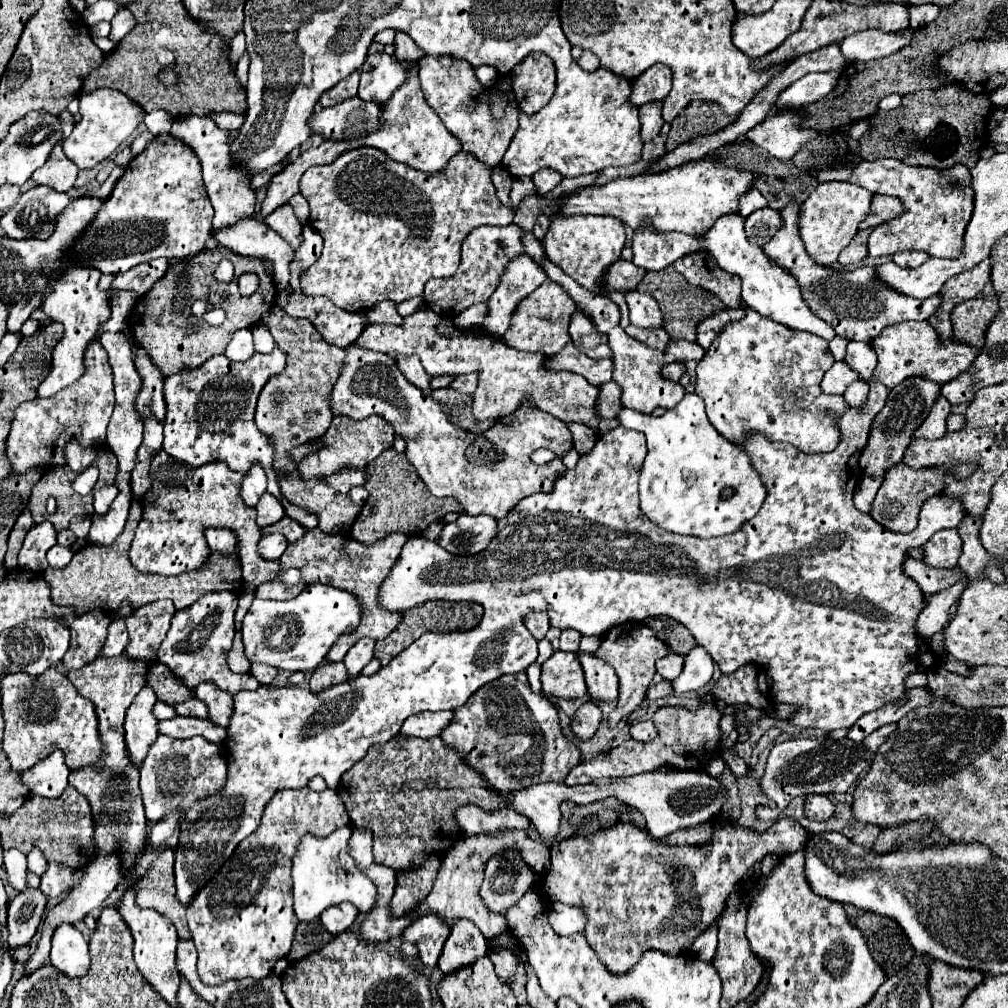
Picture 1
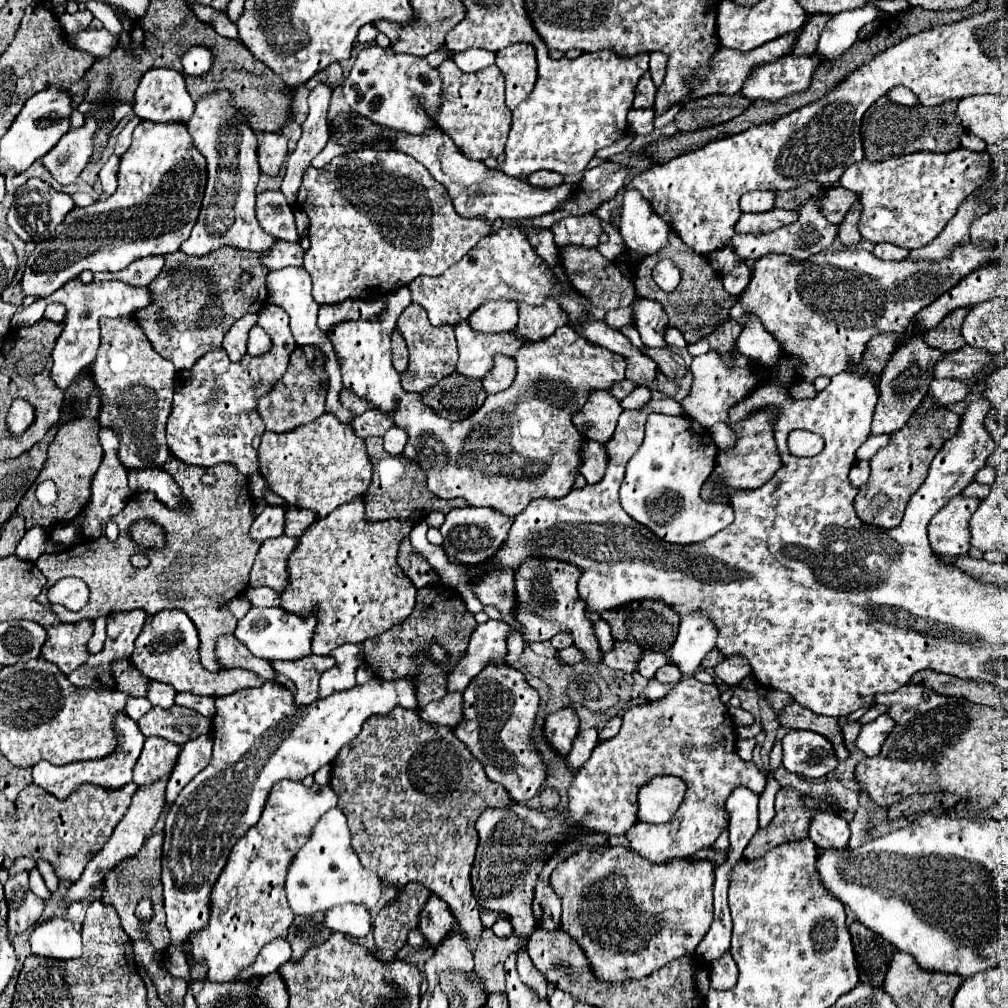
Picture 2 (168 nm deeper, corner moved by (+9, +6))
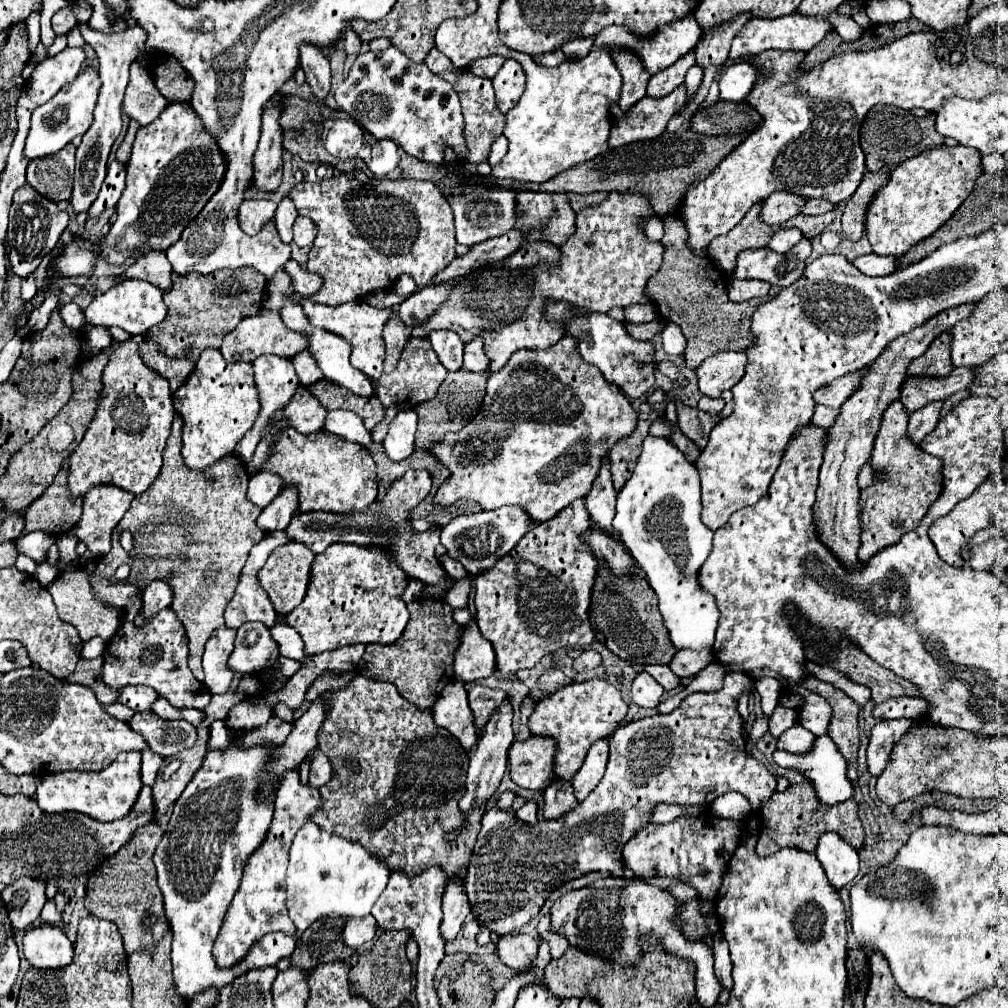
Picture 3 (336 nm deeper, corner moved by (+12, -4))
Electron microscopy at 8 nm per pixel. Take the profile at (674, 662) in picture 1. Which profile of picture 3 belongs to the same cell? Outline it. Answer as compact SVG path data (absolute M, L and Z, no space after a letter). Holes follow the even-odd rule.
M642 671L642 673L636 675L636 679L632 683L632 701L636 705L656 709L656 705L660 703L662 693L664 693L662 685L658 681L654 681L650 673Z

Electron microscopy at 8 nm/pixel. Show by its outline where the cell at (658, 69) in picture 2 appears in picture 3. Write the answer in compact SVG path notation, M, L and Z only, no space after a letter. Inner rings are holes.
M694 51L682 55L674 65L658 71L656 75L650 77L650 83L648 83L648 95L650 97L664 97L668 95L670 91L674 91L678 85L684 83L684 77L686 77L686 71L696 65L696 55Z

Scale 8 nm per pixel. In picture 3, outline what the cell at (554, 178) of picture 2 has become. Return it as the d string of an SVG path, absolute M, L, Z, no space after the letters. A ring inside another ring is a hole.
M518 191L518 213L522 219L518 219L516 229L528 231L532 229L532 241L534 239L546 239L548 243L562 245L576 233L576 213L572 211L566 193L544 193L544 191Z

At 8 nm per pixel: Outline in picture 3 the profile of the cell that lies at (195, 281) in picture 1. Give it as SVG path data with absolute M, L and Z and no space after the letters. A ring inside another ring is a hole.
M252 267L222 269L210 275L172 273L172 289L164 293L168 315L158 327L144 333L144 341L156 343L158 351L166 357L196 363L204 349L220 349L224 335L234 331L234 327L242 321L242 315L250 317L262 309L264 287L266 279L262 279L262 275L258 275Z

